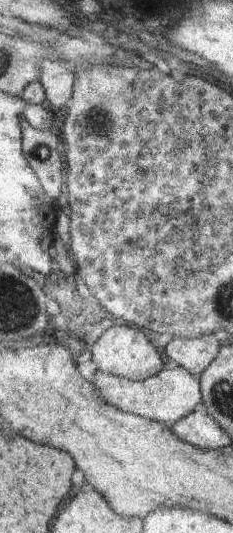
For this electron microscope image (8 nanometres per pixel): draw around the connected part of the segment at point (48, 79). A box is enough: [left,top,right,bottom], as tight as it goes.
[39,60,77,109]

